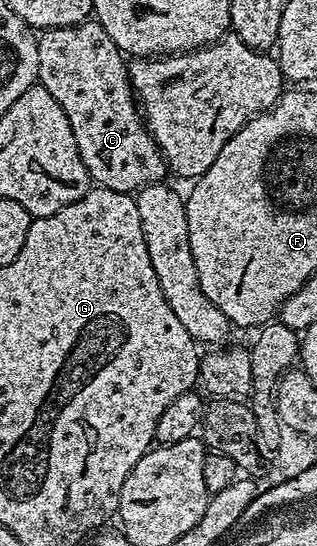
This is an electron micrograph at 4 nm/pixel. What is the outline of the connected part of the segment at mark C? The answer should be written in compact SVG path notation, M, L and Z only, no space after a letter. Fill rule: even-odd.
M86 20L78 26L42 30L37 47L37 82L63 108L90 179L96 185L124 194L133 194L151 182L162 181L167 174L165 157L149 135L149 127L133 97L126 55L105 29L95 20Z

